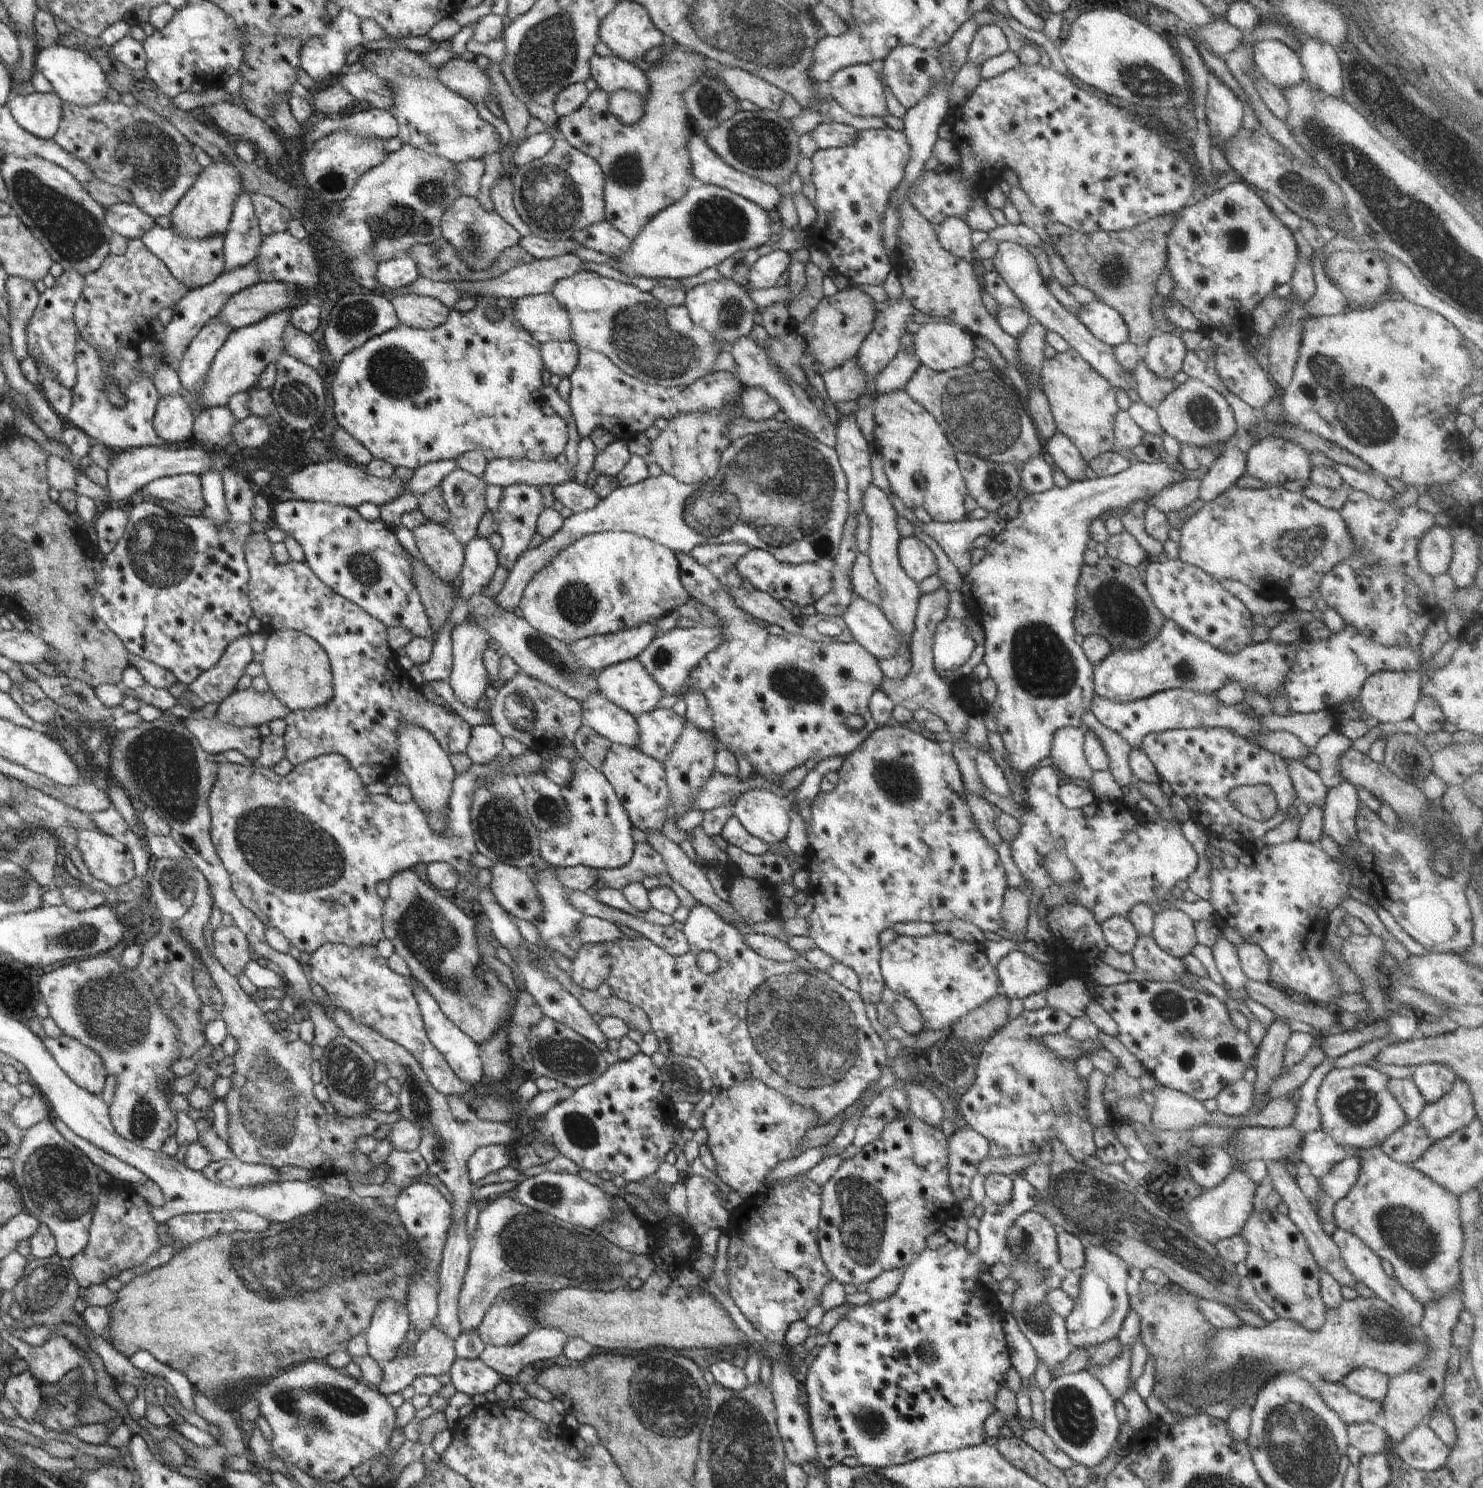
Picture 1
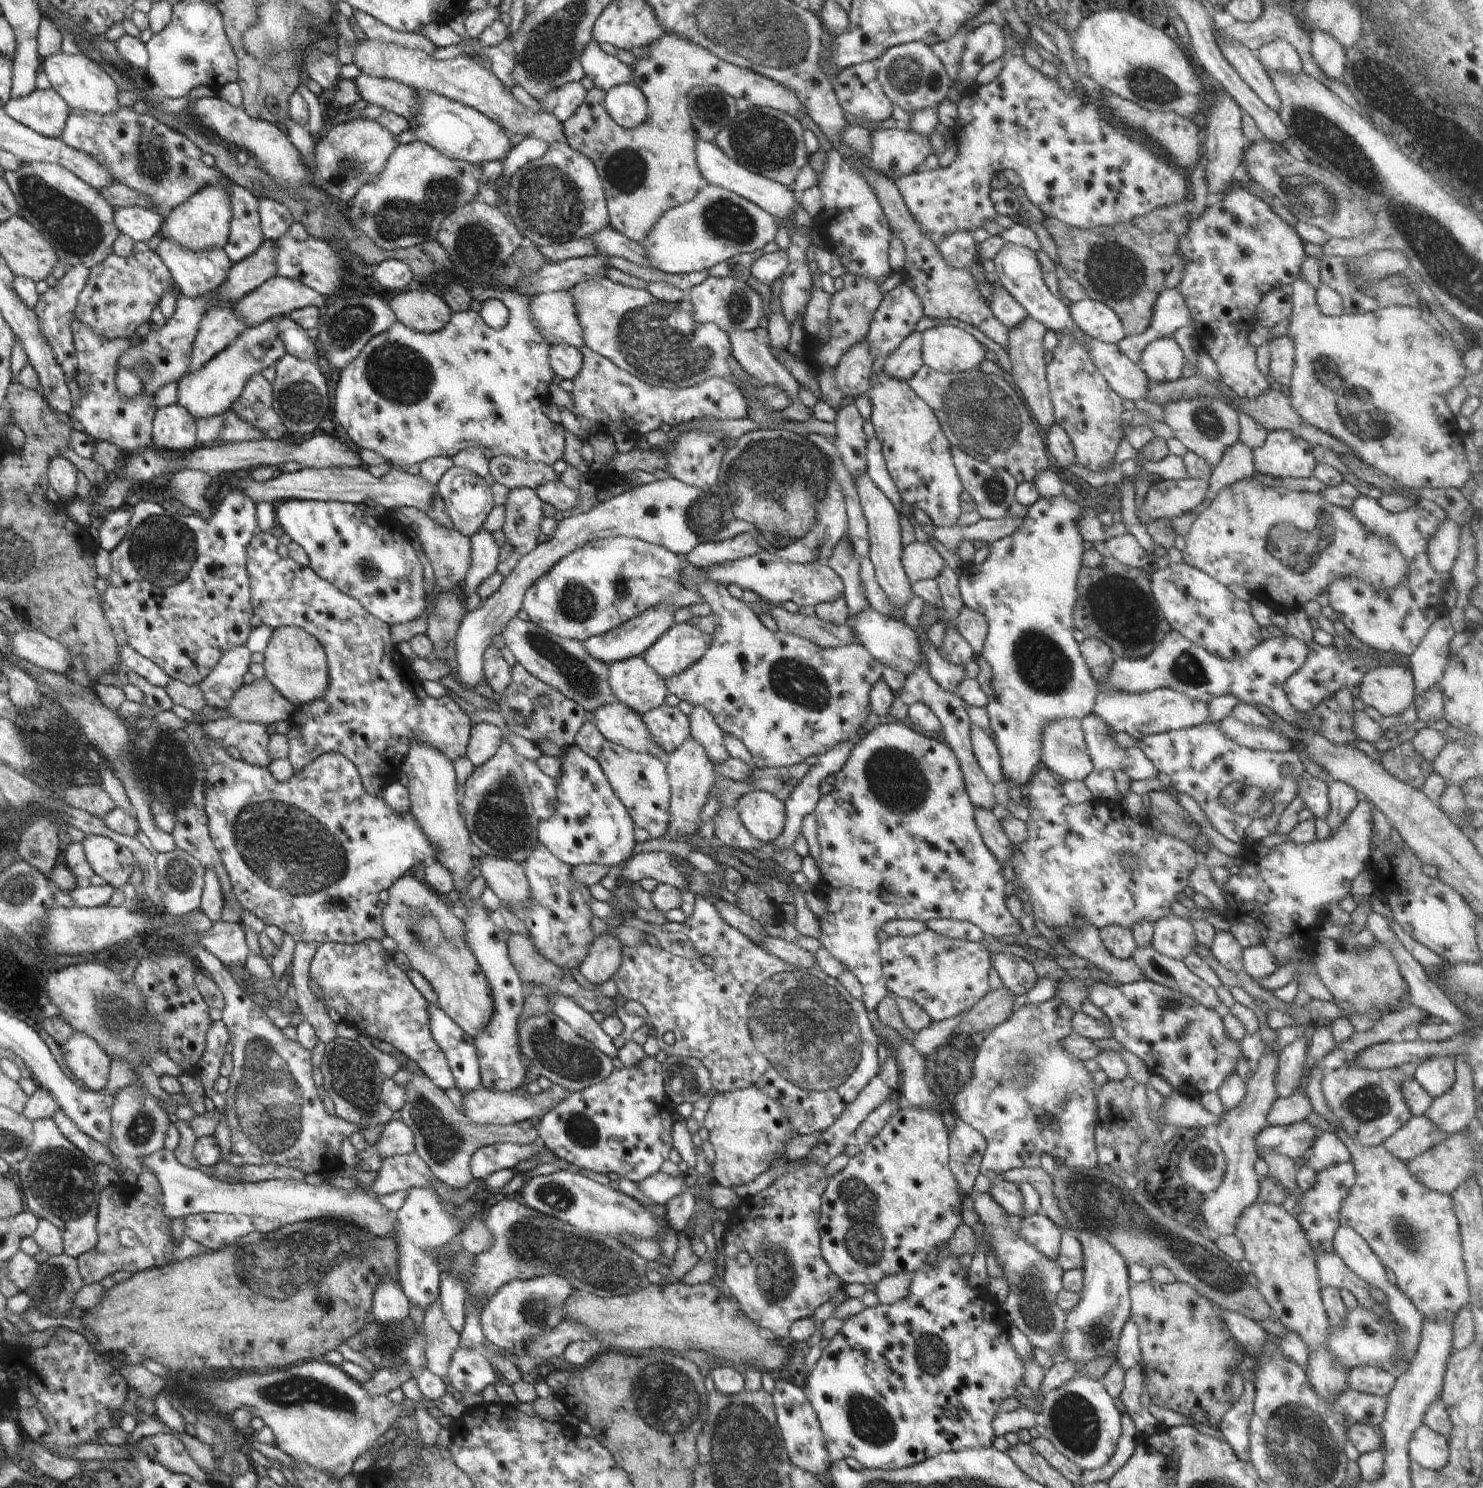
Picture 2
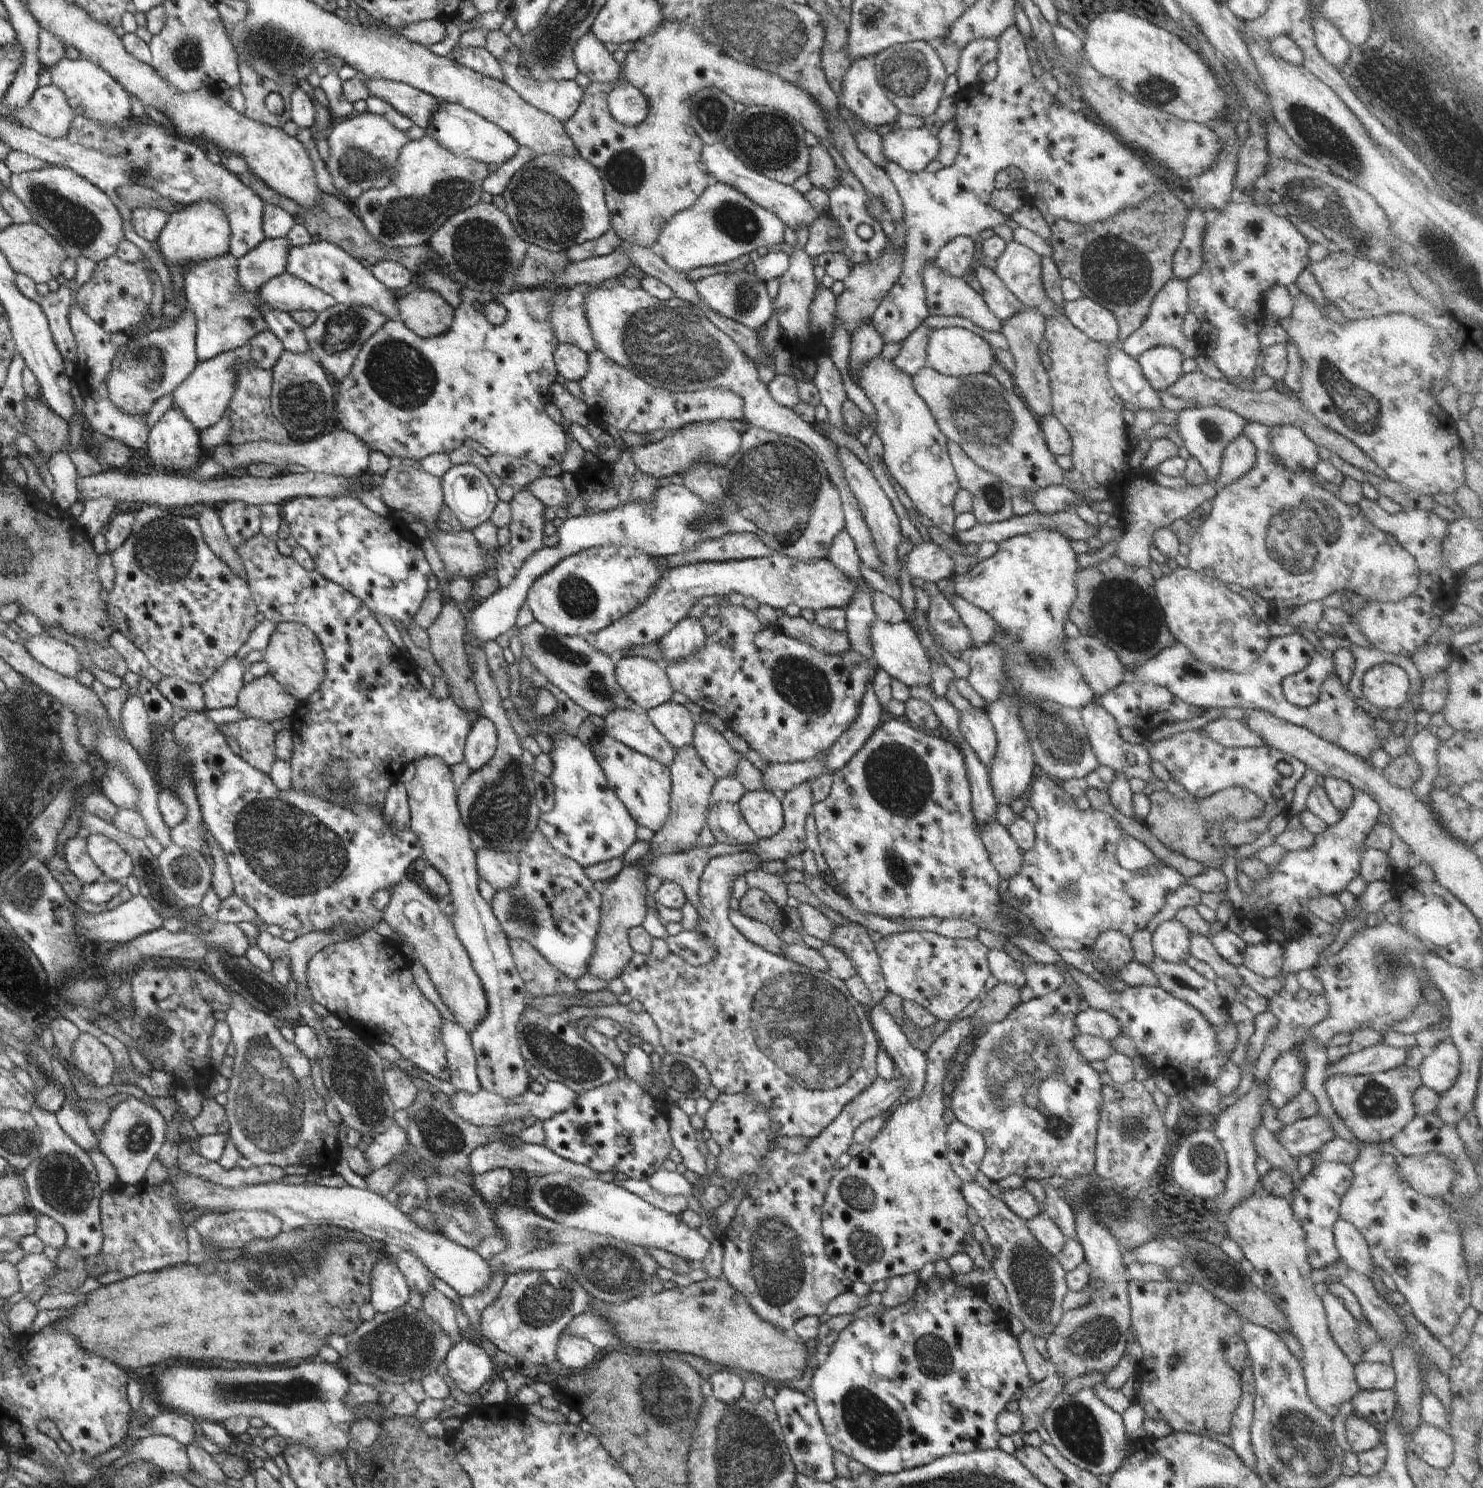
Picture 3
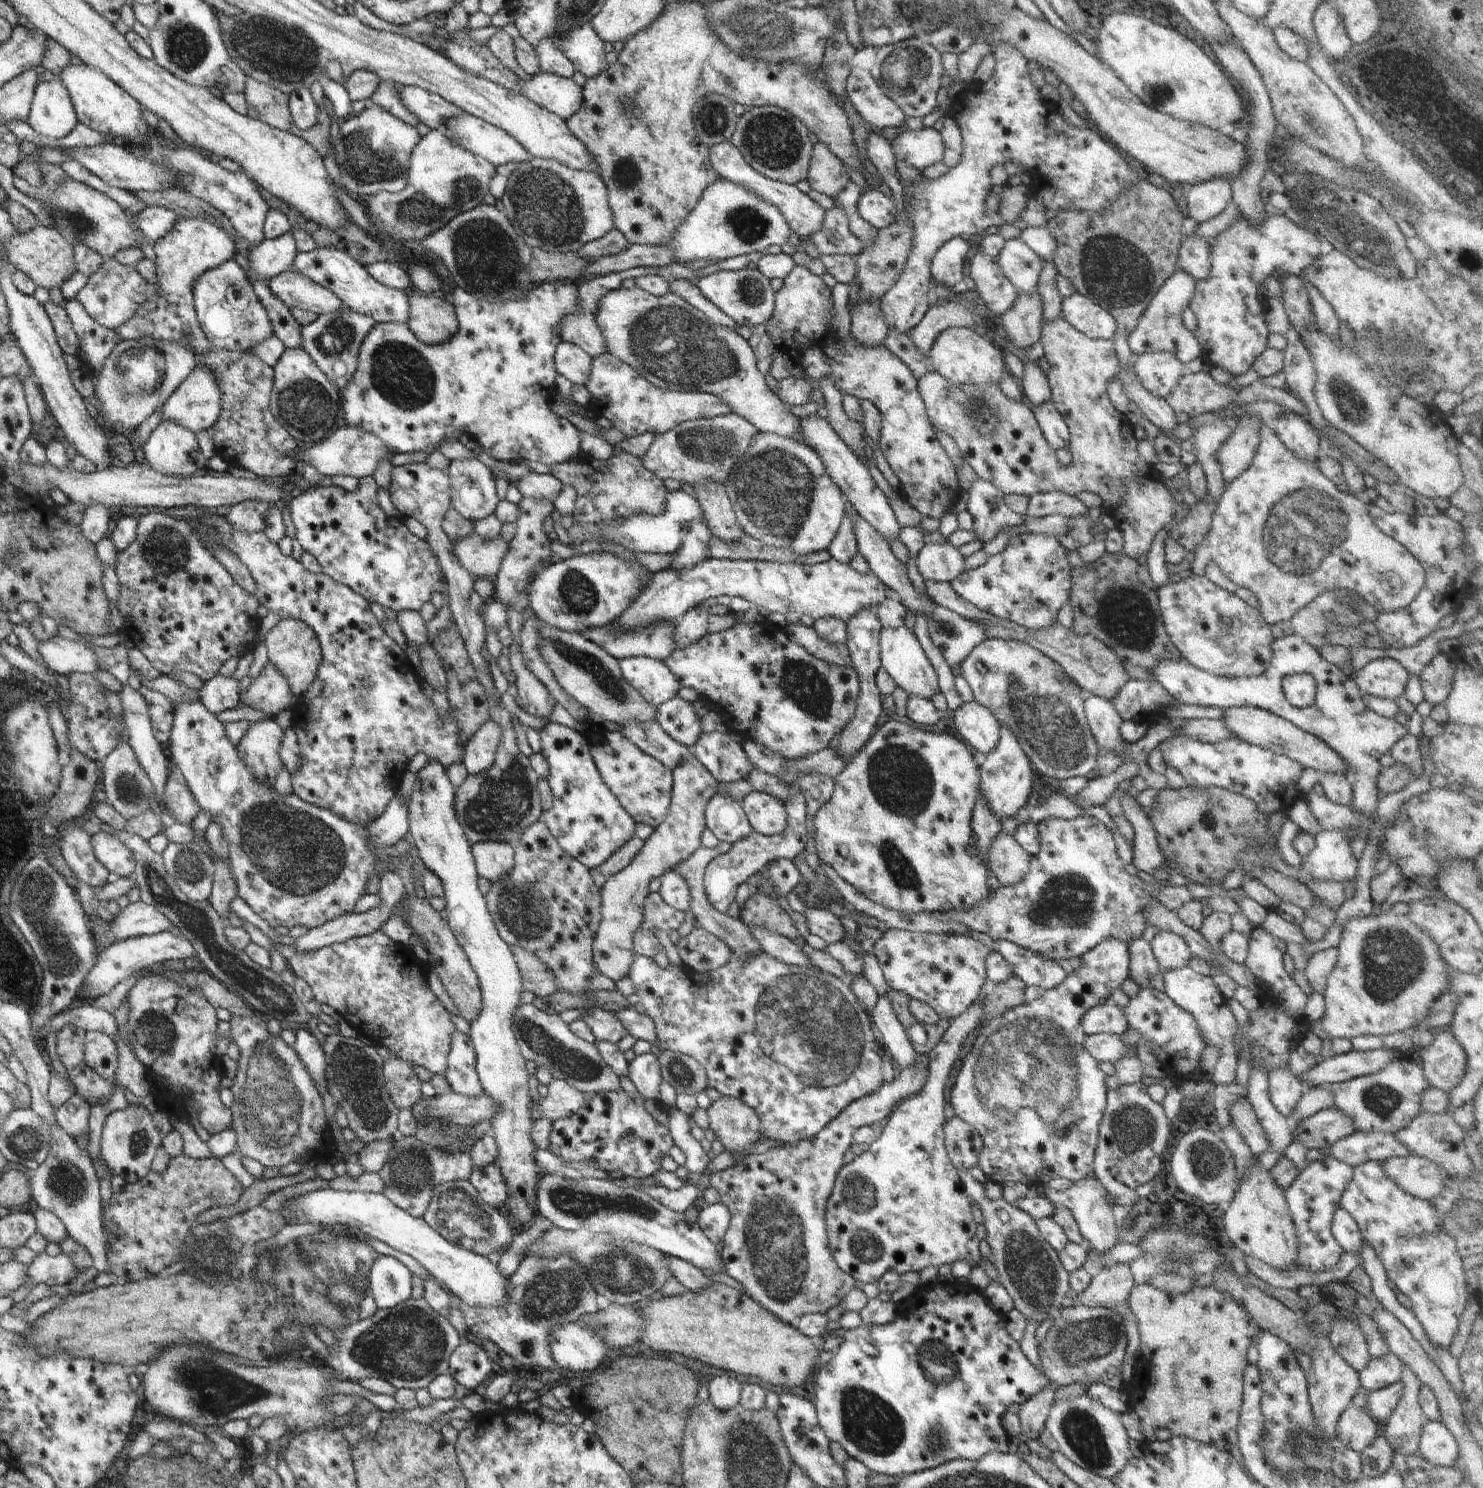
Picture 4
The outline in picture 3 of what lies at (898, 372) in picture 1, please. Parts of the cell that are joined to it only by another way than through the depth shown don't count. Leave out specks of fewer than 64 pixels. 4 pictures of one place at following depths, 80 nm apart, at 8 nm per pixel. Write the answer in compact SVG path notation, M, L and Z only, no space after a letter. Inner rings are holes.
M922 323L910 336L902 342L901 351L892 361L902 372L914 376L927 364L927 346L933 329Z

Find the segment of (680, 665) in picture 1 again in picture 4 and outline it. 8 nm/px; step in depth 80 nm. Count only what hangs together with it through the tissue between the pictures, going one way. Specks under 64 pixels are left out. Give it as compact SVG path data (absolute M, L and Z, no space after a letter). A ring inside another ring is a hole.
M700 604L690 607L686 614L678 617L674 638L676 649L698 644L698 641L708 633L709 616L706 607Z

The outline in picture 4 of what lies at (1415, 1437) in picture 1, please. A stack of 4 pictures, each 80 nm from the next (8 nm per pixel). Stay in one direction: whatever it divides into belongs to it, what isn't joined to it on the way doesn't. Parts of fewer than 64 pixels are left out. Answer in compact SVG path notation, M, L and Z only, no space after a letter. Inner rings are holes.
M1429 1421L1421 1428L1419 1450L1435 1467L1454 1467L1459 1448L1454 1435L1438 1421Z

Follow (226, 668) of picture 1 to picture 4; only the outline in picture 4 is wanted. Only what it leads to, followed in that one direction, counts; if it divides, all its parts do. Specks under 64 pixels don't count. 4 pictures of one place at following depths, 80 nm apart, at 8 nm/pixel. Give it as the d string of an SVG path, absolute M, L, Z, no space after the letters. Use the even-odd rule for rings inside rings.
M216 675L204 682L203 688L198 690L198 700L215 715L224 710L232 710L241 702L239 681L232 677Z

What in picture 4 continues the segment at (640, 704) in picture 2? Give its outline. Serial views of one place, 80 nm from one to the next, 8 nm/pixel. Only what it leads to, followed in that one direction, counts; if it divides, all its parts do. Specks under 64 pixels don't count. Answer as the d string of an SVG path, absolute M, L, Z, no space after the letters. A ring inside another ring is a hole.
M650 657L619 659L623 677L655 707L677 696L681 689L678 678L661 660Z

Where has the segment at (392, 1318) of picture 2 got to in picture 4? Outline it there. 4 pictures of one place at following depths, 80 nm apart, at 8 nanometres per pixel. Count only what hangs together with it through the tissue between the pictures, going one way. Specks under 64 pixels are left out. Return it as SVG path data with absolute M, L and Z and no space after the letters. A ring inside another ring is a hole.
M380 1255L367 1276L368 1288L379 1309L402 1304L412 1296L412 1272L399 1259Z

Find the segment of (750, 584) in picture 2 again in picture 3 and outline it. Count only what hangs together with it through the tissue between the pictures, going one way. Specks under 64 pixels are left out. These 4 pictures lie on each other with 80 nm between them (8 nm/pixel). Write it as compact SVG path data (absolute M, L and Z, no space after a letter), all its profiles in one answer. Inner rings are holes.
M774 552L768 557L757 559L744 559L728 562L704 562L680 565L666 569L665 573L653 584L649 597L638 603L628 614L619 618L616 622L603 628L595 634L594 645L600 652L611 654L628 650L630 647L650 644L660 640L674 625L685 619L688 611L704 596L728 596L732 592L738 592L748 598L758 600L759 604L766 604L772 608L784 610L789 605L796 605L800 610L811 610L814 614L818 611L835 608L844 609L849 606L852 597L859 590L859 582L843 573L833 562L820 559L815 563L806 563L804 560L794 559Z

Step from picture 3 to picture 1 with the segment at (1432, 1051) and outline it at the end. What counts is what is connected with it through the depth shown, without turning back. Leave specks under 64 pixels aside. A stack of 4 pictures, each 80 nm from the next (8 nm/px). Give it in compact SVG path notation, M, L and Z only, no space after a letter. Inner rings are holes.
M1426 1064L1410 1068L1409 1078L1427 1104L1438 1102L1444 1094L1452 1091L1456 1074L1444 1064Z

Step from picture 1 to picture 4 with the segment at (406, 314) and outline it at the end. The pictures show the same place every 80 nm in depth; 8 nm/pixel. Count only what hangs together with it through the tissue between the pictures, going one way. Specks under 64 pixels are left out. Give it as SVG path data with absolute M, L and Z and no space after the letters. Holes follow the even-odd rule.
M415 291L409 296L411 306L407 325L412 334L426 345L438 345L448 342L457 332L459 322L457 319L456 305L448 303L443 294L424 293Z

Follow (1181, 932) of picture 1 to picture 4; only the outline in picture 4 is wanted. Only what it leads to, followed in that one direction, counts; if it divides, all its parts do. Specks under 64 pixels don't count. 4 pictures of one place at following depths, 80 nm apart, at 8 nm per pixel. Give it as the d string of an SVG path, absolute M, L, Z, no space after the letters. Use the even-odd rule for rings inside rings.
M1158 931L1149 943L1162 972L1186 967L1193 957L1186 941L1170 931Z

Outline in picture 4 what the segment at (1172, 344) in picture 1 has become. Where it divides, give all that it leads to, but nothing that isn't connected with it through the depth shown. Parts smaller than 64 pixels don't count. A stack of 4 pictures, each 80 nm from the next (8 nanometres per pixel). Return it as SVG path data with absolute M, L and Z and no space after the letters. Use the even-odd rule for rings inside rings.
M1144 353L1133 356L1132 362L1141 385L1153 397L1165 399L1179 383L1182 363L1170 353Z

